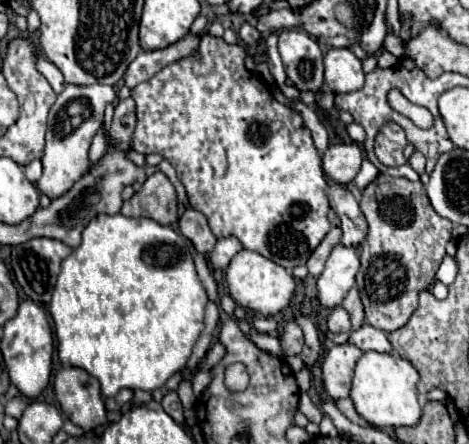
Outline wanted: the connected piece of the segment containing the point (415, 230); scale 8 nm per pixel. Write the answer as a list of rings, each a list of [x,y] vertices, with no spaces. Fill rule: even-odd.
[[[378,175],[364,191],[360,199],[360,209],[368,221],[368,237],[366,243],[360,247],[360,271],[356,275],[356,285],[360,291],[360,299],[364,303],[366,321],[382,329],[386,333],[392,333],[406,325],[410,315],[418,307],[418,293],[428,289],[434,283],[436,271],[446,255],[444,247],[452,239],[452,223],[448,219],[440,219],[432,205],[428,203],[426,189],[420,181],[412,183],[404,177],[390,177],[390,175]]]

